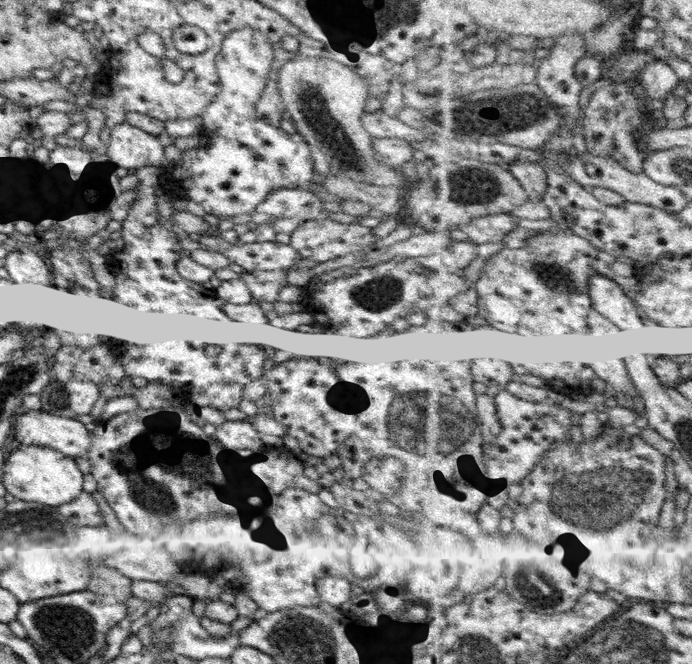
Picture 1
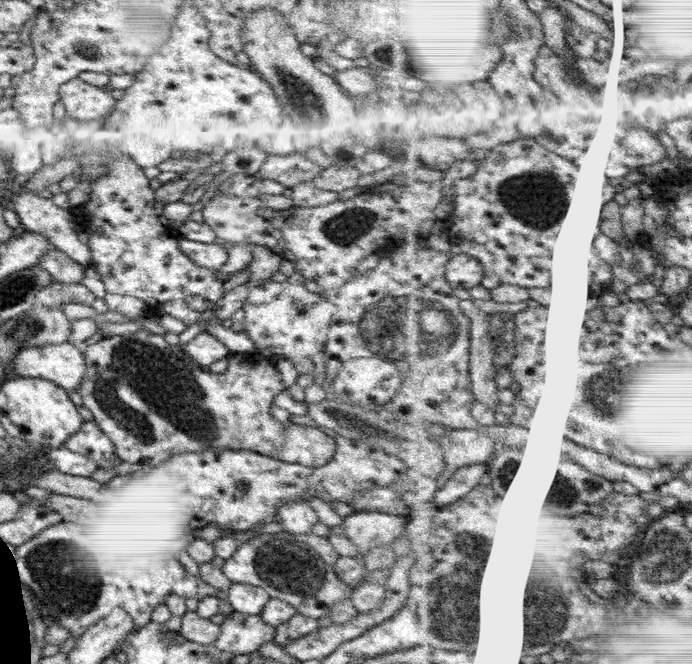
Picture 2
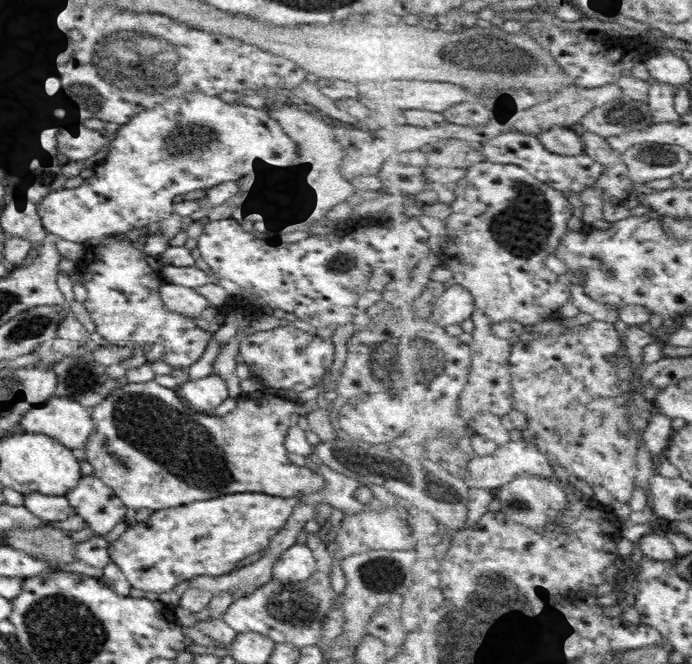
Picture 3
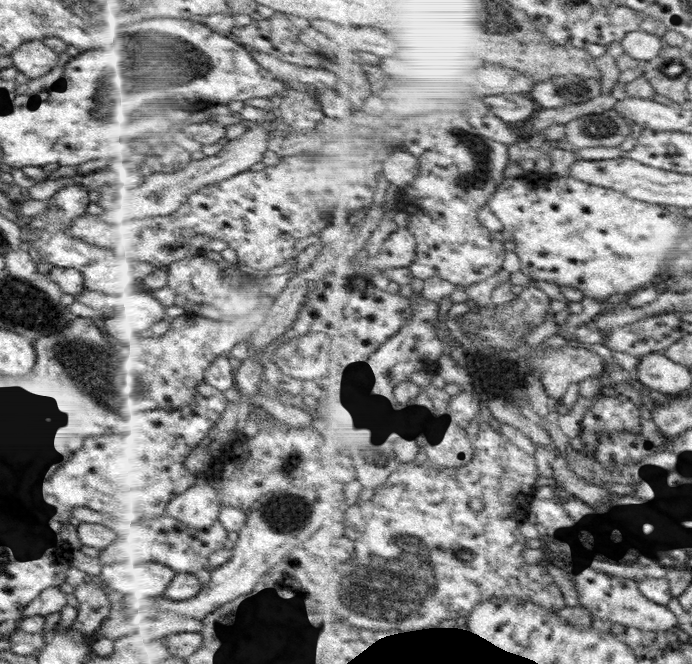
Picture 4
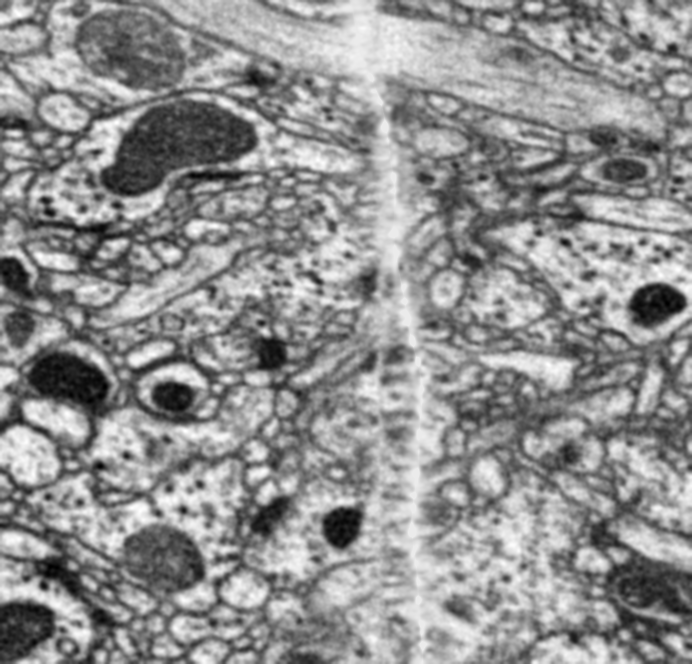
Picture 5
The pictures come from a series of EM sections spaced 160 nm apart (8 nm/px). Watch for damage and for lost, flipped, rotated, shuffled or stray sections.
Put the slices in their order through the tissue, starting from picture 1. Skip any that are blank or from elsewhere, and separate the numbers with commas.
1, 2, 3, 4, 5

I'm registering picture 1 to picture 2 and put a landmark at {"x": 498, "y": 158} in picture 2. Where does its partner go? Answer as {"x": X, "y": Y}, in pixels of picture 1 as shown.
{"x": 525, "y": 232}

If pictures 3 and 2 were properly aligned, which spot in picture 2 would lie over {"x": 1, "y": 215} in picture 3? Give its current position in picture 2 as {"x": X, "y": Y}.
{"x": 11, "y": 162}

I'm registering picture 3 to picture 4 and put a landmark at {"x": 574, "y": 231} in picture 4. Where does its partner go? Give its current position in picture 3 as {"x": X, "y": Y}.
{"x": 635, "y": 263}

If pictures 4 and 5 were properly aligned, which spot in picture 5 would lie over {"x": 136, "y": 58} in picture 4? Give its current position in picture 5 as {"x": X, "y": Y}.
{"x": 170, "y": 132}

